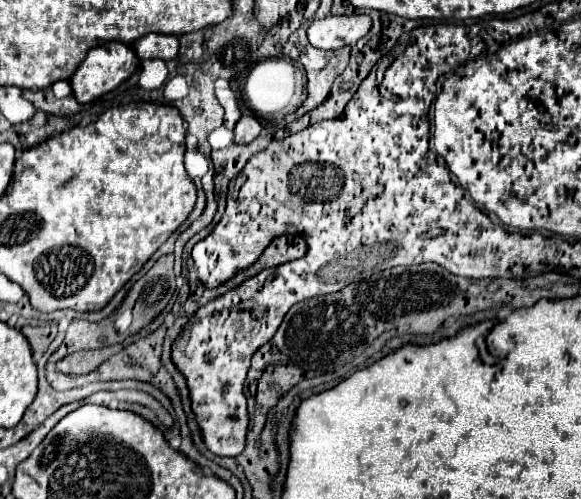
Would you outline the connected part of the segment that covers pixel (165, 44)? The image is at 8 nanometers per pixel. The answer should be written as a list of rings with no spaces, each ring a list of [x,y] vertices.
[[[149,33],[143,35],[133,43],[133,49],[141,61],[145,59],[163,59],[169,61],[179,51],[179,37],[177,35],[161,35],[161,33]]]

